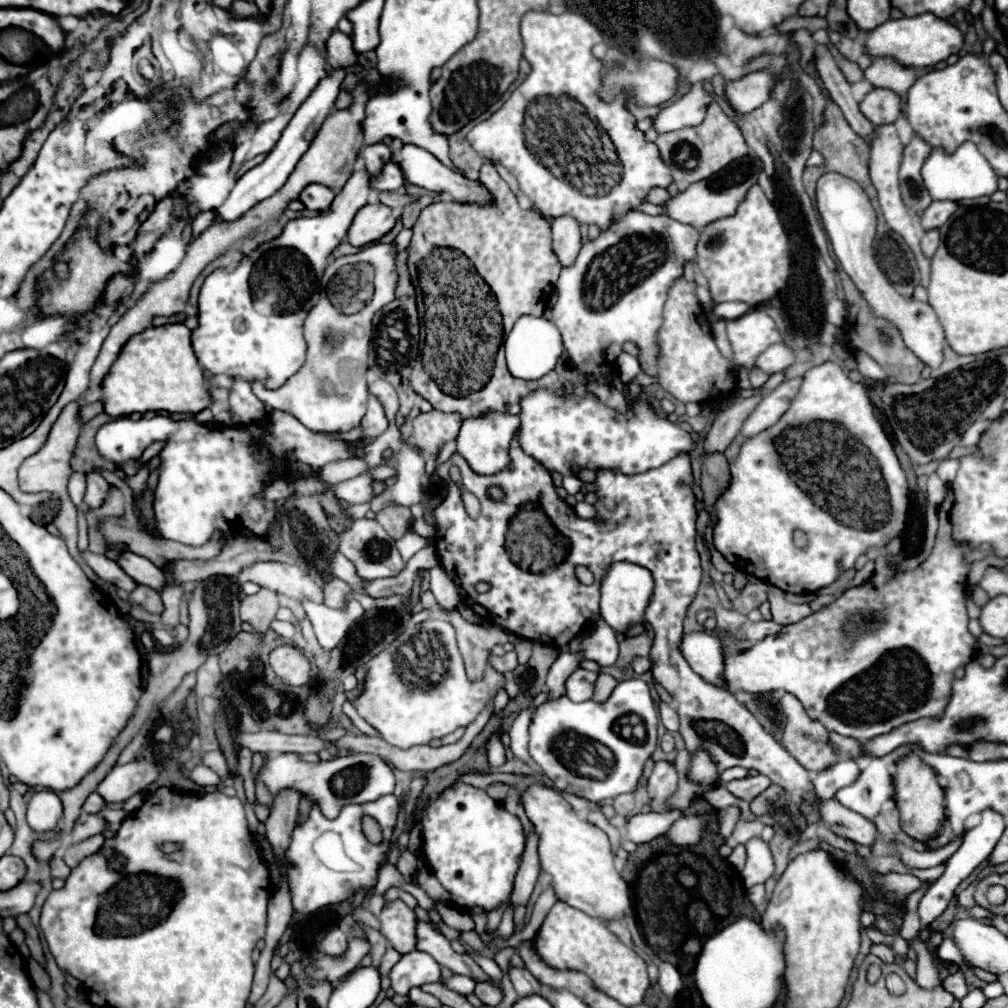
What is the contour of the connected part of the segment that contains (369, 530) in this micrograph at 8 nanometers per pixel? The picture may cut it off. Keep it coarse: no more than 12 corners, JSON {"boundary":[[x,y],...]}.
{"boundary":[[354,520],[338,550],[364,580],[398,576],[404,562],[376,520]]}

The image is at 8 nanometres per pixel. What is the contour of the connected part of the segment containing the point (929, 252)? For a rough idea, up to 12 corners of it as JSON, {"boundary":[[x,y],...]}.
{"boundary":[[938,230],[926,232],[922,238],[922,252],[932,258],[938,244]]}

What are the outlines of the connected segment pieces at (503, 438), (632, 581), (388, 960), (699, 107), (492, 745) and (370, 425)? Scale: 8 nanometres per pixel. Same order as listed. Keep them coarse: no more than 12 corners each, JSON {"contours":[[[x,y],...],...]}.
{"contours":[[[518,416],[464,420],[456,452],[476,474],[508,466]],[[614,562],[600,586],[600,616],[618,632],[644,620],[652,574]],[[388,948],[382,962],[380,974],[386,976],[398,960],[394,948]],[[696,84],[652,120],[658,134],[698,126],[712,98]],[[496,734],[488,740],[490,766],[506,760],[504,746]],[[374,396],[362,428],[368,436],[378,436],[388,428],[384,410]]]}

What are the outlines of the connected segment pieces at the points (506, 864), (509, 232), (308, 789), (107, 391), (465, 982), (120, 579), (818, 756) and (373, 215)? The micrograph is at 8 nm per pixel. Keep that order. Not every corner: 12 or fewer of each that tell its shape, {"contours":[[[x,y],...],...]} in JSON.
{"contours":[[[484,790],[426,806],[422,856],[456,908],[508,900],[524,830]],[[492,162],[488,204],[434,202],[408,270],[460,250],[492,288],[504,332],[542,316],[562,270],[550,222],[522,210]],[[374,754],[306,762],[268,756],[256,782],[296,790],[338,818],[346,804],[392,794],[392,768]],[[190,330],[134,334],[104,376],[112,418],[210,406]],[[464,976],[448,978],[446,986],[462,996],[474,992],[476,982]],[[92,552],[80,556],[102,580],[126,592],[136,582],[114,560]],[[792,694],[780,698],[784,748],[812,772],[840,758],[828,730]],[[384,204],[362,206],[346,242],[366,246],[396,224]]]}

